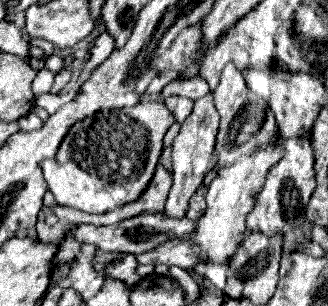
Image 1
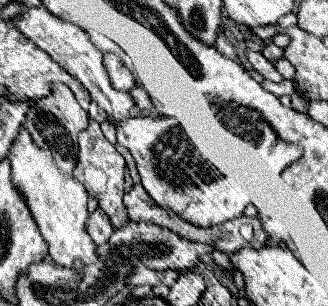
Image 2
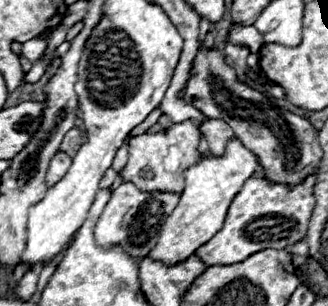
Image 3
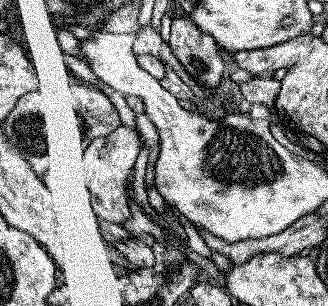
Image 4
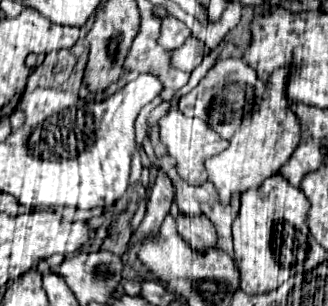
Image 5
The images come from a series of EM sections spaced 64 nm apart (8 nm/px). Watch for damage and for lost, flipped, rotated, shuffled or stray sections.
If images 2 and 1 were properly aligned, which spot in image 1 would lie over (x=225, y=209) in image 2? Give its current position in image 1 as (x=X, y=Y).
(x=71, y=198)

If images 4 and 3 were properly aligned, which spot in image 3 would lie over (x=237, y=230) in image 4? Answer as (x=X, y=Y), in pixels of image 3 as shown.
(x=174, y=40)

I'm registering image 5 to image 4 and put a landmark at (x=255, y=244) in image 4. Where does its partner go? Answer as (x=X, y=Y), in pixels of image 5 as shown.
(x=50, y=209)

